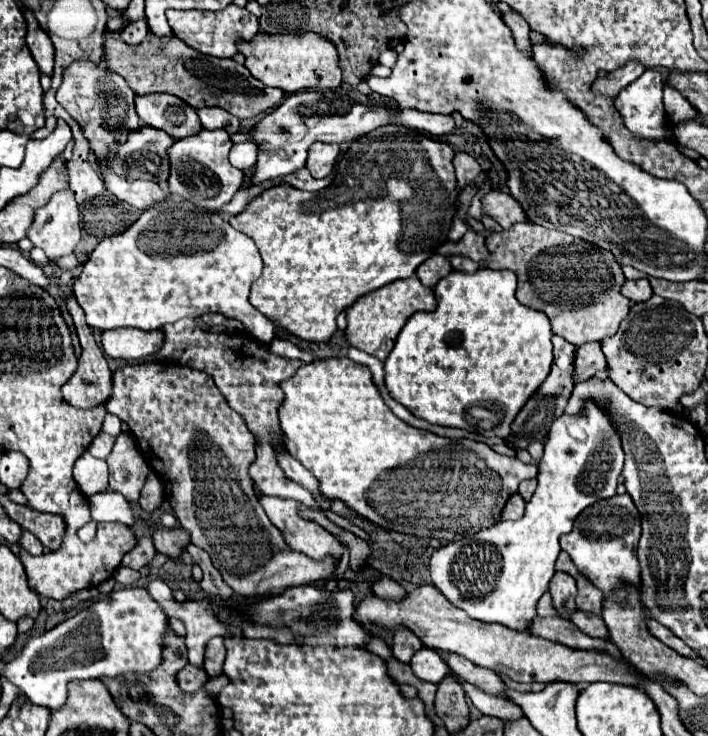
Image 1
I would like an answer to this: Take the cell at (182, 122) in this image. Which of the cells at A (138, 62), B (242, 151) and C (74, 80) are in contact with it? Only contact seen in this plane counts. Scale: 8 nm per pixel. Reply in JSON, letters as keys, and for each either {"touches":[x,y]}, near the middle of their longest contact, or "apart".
{"A":{"touches":[169,93]},"B":"apart","C":{"touches":[136,111]}}

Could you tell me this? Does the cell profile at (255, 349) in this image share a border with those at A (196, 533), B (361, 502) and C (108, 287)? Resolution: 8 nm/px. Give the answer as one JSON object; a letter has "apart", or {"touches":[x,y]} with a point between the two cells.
{"A":{"touches":[229,407]},"B":{"touches":[282,401]},"C":{"touches":[176,321]}}

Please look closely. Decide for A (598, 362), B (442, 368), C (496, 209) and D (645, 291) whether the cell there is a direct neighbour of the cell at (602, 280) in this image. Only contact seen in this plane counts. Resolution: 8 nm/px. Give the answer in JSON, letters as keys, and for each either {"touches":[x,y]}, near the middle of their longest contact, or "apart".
{"A":{"touches":[588,342]},"B":{"touches":[518,299]},"C":{"touches":[515,224]},"D":{"touches":[623,294]}}

